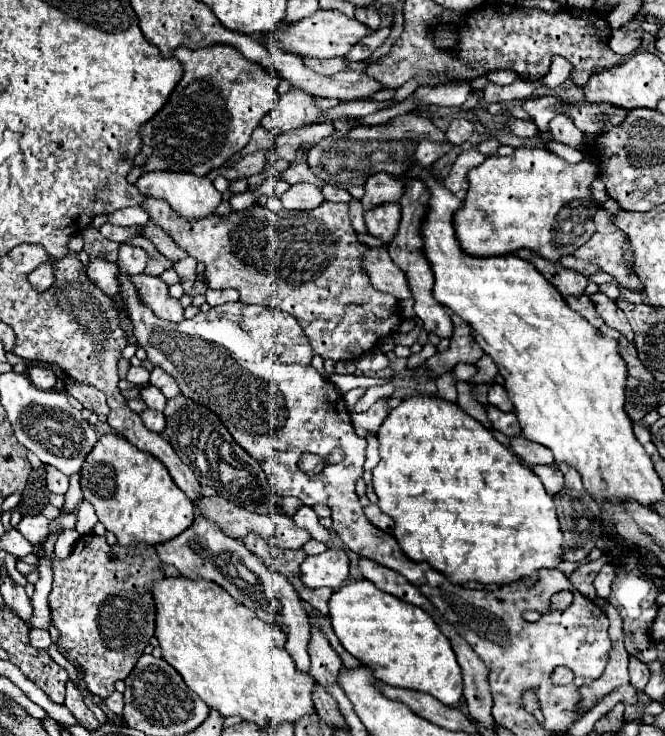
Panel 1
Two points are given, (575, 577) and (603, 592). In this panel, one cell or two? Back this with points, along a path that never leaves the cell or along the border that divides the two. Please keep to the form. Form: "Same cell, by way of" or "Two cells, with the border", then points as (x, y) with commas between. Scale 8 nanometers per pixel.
Two cells, with the border (597, 597), (597, 590), (595, 590), (595, 585), (593, 584), (593, 582), (595, 581), (597, 574), (601, 571), (601, 568), (605, 564), (610, 563)

